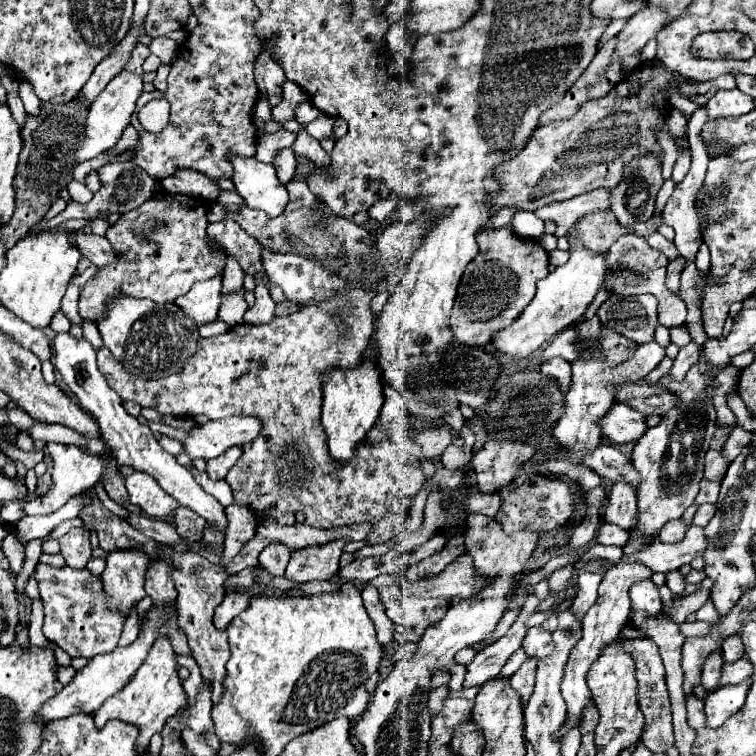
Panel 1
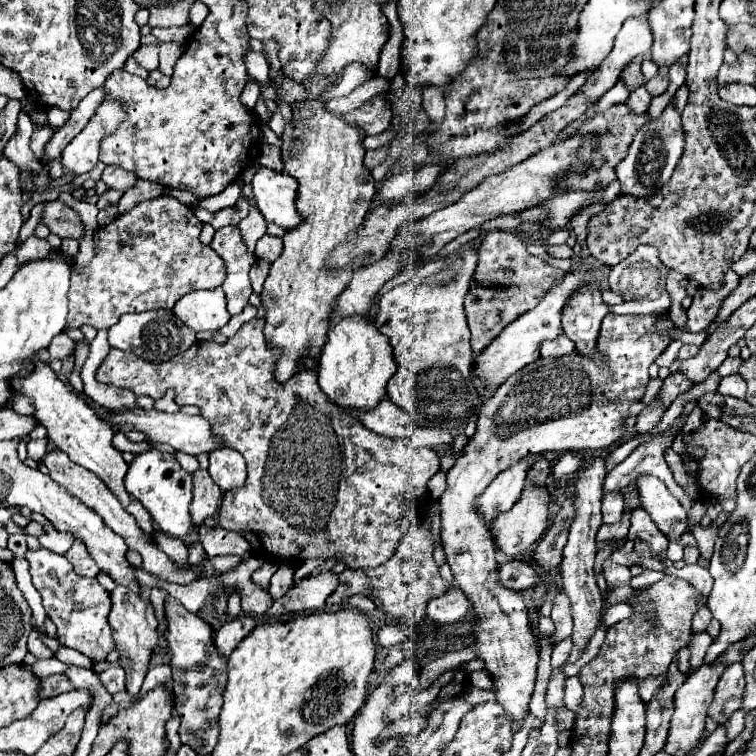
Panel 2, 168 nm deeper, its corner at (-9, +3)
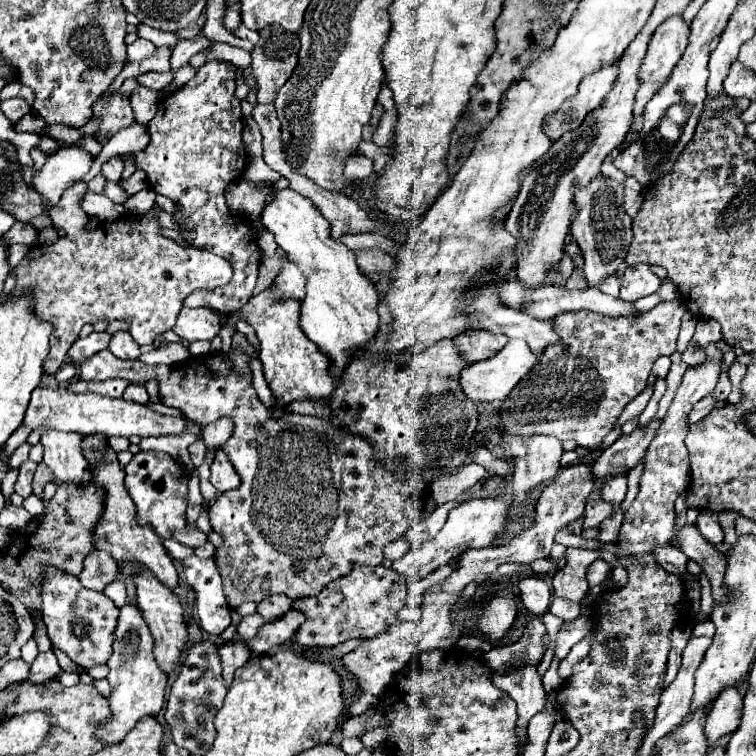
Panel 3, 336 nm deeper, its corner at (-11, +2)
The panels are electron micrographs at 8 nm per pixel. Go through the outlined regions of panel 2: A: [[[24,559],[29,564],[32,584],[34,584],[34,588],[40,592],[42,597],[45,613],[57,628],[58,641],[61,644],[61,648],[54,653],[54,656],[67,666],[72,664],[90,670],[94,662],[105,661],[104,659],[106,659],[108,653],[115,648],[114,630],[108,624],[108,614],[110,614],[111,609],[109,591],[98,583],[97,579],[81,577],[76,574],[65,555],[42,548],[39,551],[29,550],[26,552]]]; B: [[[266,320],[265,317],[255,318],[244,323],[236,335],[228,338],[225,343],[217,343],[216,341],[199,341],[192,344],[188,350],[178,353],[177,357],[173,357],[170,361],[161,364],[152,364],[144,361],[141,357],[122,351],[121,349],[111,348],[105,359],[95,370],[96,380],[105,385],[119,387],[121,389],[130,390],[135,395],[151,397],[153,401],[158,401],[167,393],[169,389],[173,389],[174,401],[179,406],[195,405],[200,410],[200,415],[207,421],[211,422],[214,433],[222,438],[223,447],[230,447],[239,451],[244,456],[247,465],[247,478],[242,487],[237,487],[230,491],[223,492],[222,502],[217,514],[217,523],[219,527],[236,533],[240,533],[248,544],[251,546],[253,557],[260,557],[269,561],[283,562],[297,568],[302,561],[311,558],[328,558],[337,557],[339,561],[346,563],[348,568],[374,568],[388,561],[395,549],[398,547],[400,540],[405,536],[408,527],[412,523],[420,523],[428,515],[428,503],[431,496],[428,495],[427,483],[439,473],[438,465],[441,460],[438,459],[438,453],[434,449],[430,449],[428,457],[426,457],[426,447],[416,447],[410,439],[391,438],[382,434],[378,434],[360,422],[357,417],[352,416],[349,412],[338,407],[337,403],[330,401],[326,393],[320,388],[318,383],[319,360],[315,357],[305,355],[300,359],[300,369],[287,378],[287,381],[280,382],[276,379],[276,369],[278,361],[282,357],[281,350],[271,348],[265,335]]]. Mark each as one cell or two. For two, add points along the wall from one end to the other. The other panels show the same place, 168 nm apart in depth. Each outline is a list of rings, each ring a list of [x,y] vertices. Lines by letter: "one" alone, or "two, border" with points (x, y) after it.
A: two, border (61, 646), (70, 646), (85, 654), (93, 662)
B: one

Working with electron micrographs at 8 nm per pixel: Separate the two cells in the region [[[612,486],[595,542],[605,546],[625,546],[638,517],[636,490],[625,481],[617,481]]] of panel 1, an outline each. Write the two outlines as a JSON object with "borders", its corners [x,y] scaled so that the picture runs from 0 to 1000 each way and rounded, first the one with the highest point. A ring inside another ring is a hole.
{"borders":[[[[816,636],[810,643],[796,689],[833,702],[839,700],[844,684],[841,648],[827,636]]],[[[796,689],[791,696],[787,717],[806,722],[827,722],[833,713],[833,702],[825,701],[820,696]]]]}

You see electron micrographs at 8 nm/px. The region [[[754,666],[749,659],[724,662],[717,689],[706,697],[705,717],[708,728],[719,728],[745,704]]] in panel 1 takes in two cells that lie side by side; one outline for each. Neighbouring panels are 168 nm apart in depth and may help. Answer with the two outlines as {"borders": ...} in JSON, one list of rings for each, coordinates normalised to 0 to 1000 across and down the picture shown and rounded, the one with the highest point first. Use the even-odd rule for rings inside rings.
{"borders":[[[[976,872],[974,876],[958,876],[948,909],[979,905],[980,901],[995,896],[996,888],[997,881],[991,872]]],[[[995,896],[979,905],[948,909],[934,922],[933,948],[937,963],[951,963],[970,943],[985,931],[987,917],[993,906]]]]}

